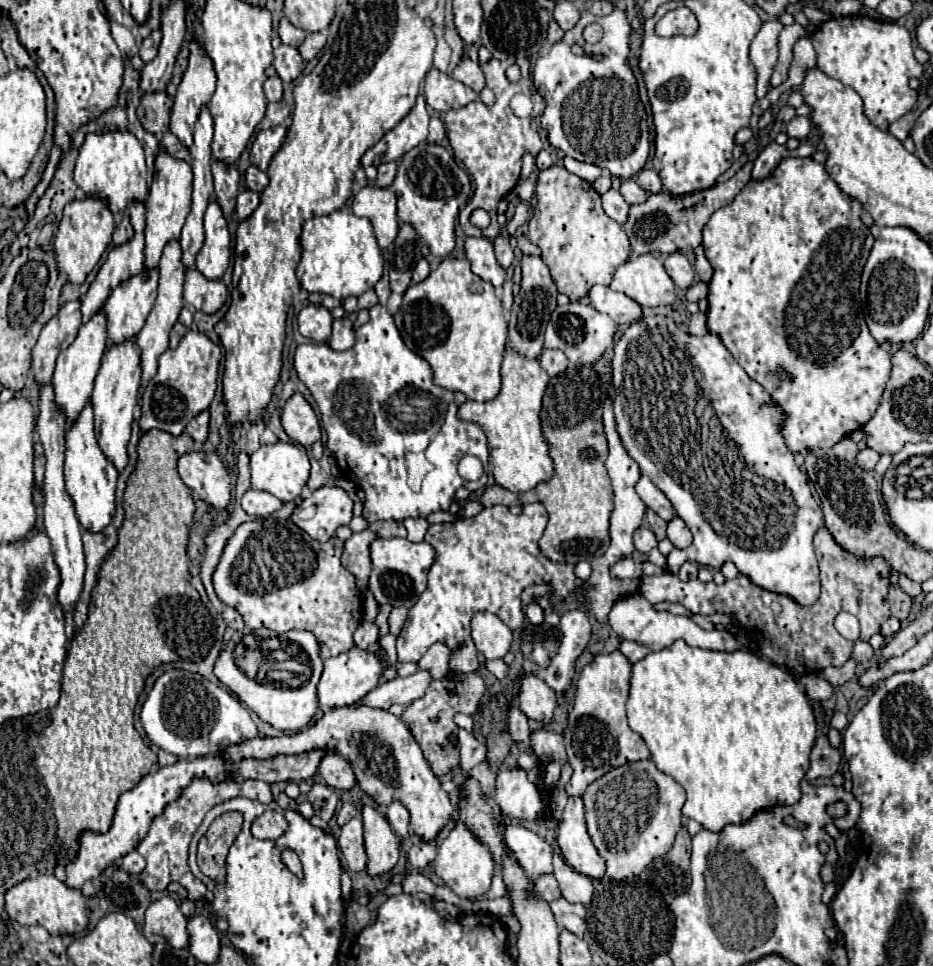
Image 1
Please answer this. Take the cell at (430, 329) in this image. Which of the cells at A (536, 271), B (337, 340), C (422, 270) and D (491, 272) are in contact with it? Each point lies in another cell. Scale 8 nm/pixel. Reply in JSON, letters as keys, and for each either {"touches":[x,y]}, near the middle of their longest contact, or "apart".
{"A":{"touches":[507,332]},"B":"apart","C":{"touches":[424,278]},"D":{"touches":[479,275]}}

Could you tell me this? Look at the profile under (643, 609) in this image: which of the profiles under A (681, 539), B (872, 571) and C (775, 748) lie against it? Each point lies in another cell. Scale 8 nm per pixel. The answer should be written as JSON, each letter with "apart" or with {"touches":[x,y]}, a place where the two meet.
{"A":"apart","B":{"touches":[644,597]},"C":{"touches":[695,646]}}

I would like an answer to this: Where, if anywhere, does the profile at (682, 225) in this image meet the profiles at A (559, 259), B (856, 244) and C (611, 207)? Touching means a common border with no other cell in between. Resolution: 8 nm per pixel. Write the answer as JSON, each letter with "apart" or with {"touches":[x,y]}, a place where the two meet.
{"A":{"touches":[628,240]},"B":{"touches":[719,209]},"C":{"touches":[627,214]}}

